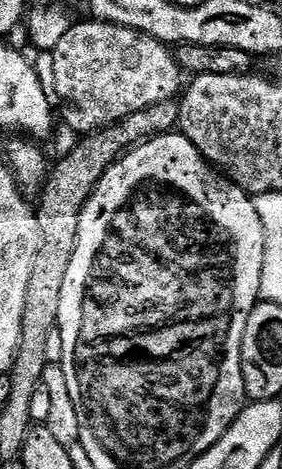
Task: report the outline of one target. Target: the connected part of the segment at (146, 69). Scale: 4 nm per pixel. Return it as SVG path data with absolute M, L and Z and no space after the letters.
M87 19L81 25L72 23L66 35L59 40L56 49L50 53L52 58L52 81L56 84L54 97L64 106L59 106L58 113L76 135L96 133L107 125L126 119L126 115L138 115L138 111L146 111L158 103L176 101L181 96L182 70L176 62L175 52L163 45L158 39L146 35L142 31L134 31L130 27L122 27L114 23Z

